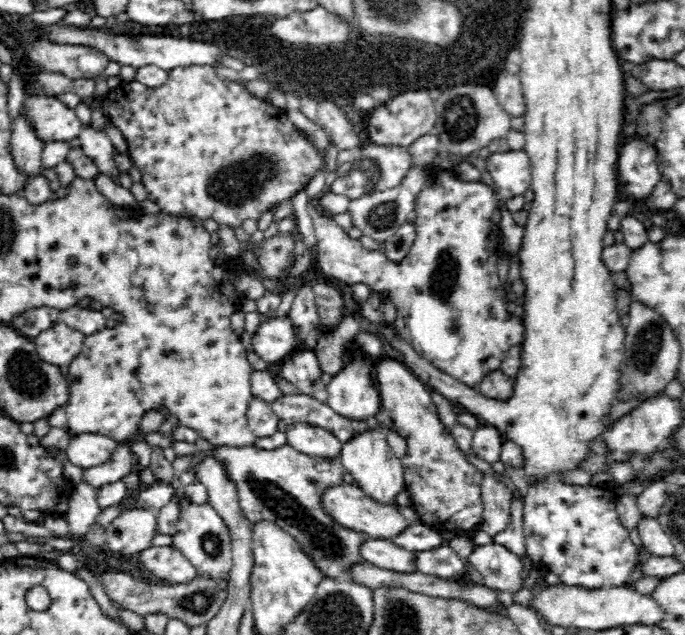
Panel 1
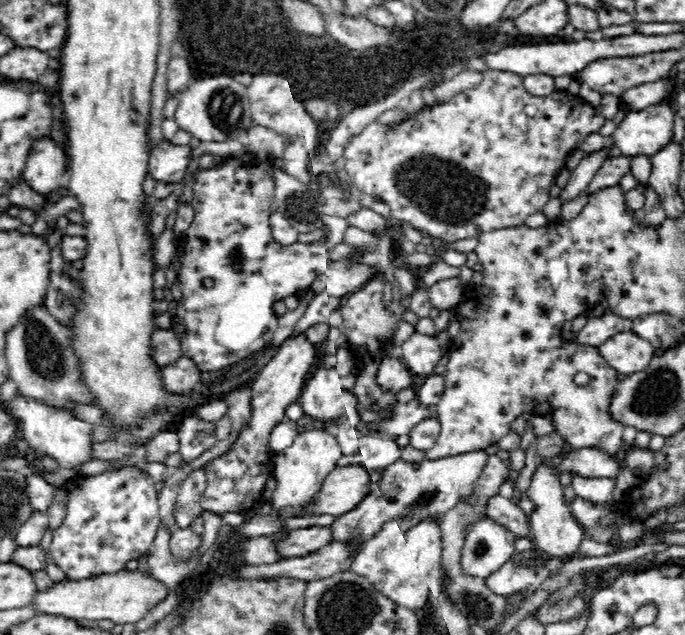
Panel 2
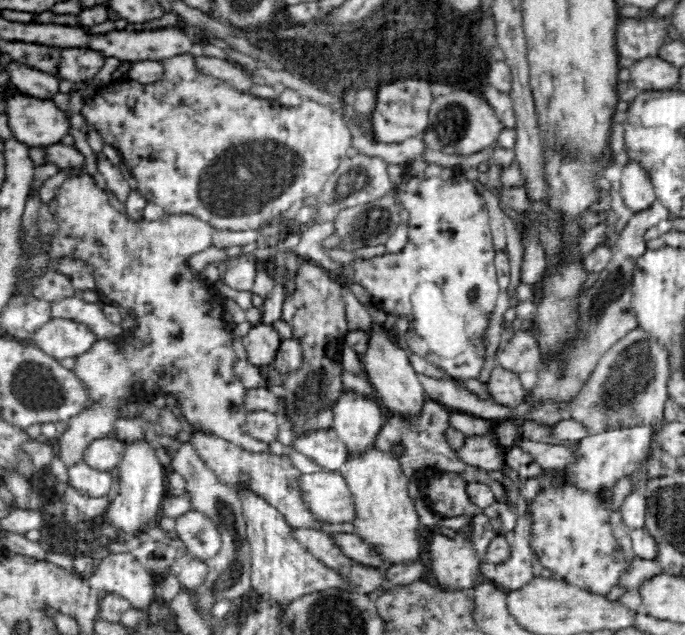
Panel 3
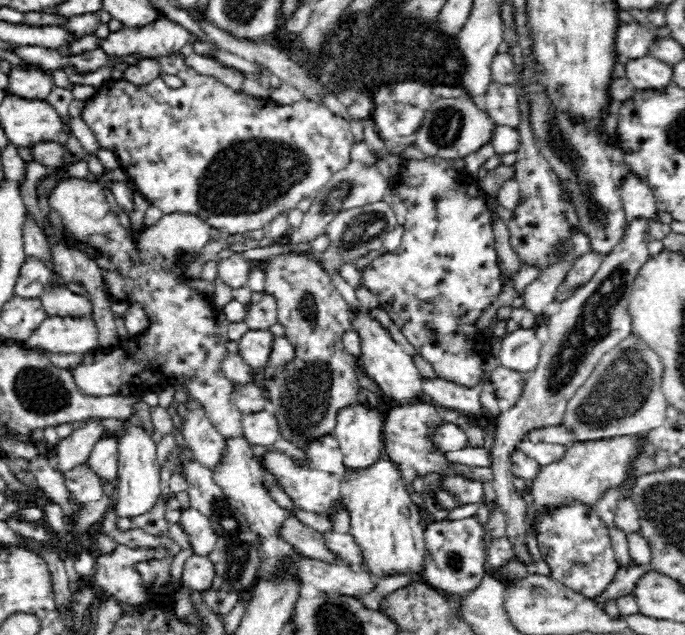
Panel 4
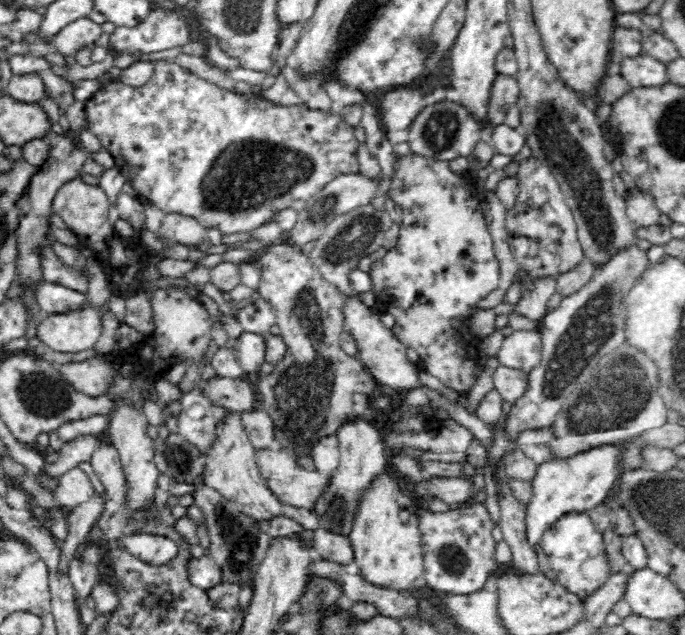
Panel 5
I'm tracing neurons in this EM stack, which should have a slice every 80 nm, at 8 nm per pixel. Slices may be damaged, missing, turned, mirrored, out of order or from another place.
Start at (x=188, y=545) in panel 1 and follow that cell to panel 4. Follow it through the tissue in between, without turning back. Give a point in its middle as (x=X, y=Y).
(x=196, y=525)

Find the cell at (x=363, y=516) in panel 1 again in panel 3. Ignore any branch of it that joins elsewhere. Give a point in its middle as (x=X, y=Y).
(x=327, y=495)

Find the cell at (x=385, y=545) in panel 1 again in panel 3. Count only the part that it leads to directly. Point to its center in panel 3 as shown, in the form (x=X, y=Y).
(x=350, y=545)

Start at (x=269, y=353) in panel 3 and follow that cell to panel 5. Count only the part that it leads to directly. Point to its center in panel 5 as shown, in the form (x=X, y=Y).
(x=250, y=347)

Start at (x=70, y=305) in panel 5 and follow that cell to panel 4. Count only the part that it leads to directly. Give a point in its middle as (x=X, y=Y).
(x=59, y=301)

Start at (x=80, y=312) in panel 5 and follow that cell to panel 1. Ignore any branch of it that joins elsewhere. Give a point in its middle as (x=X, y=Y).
(x=58, y=345)

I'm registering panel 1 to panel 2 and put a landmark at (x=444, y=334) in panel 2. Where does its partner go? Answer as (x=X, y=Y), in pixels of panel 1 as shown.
(x=243, y=323)

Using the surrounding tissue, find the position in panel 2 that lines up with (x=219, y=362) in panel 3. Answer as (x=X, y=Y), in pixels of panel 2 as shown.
(x=468, y=373)

